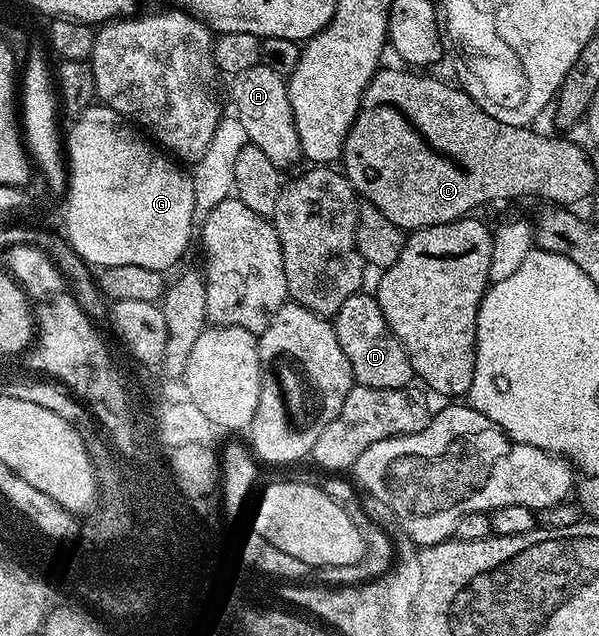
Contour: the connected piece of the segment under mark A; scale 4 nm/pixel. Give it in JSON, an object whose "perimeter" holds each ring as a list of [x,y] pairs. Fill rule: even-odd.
{"perimeter":[[[258,63],[231,79],[232,108],[248,136],[249,143],[258,146],[262,154],[276,168],[286,170],[300,158],[300,140],[294,126],[293,111],[290,109],[287,81],[274,70]]]}

